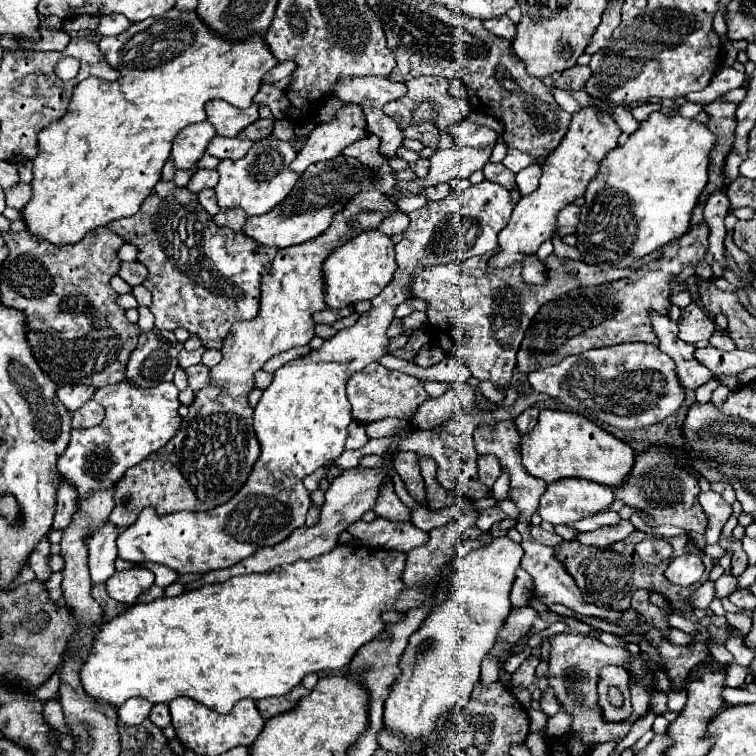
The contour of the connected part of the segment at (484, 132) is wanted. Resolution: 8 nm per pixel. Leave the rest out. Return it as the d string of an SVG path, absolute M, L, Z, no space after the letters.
M468 119L458 121L452 127L452 135L458 145L468 145L468 147L496 145L496 141L498 141L498 133L494 133L490 127L480 127Z

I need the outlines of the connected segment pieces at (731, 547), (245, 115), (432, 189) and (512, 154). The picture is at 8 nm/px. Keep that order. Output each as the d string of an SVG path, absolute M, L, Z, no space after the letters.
M720 539L720 545L722 545L722 549L726 549L726 551L732 553L732 569L730 569L730 575L732 577L740 577L746 571L746 567L748 567L748 557L746 557L746 553L742 549L742 543L740 541L728 543L726 539Z
M214 99L206 103L206 115L208 123L216 129L216 135L220 137L238 137L238 133L254 123L258 119L258 105L250 105L248 109L230 107L230 103Z
M441 183L428 187L426 193L422 193L422 195L428 197L430 201L434 201L434 199L444 199L444 195L446 195L448 191L450 191L450 189L448 189L448 183Z
M508 147L508 153L506 153L506 157L504 157L502 163L508 165L508 169L512 169L514 173L518 173L520 169L528 167L532 161L534 161L534 157L526 155L522 151L514 151L514 147Z

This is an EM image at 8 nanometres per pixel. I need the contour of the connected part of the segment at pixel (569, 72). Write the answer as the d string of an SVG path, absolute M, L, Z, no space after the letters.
M576 65L576 67L566 69L562 73L562 77L556 81L556 85L562 87L562 89L572 89L572 91L574 89L584 89L590 75L592 75L592 71L590 71L588 65Z

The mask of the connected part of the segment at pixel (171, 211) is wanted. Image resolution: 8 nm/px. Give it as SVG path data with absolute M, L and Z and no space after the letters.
M158 181L136 215L116 219L108 227L126 243L138 247L138 259L150 271L148 279L142 285L152 293L150 311L156 317L156 329L174 331L178 327L184 327L188 333L198 335L202 345L220 349L222 339L226 337L234 321L250 321L258 315L262 277L270 275L278 249L262 247L242 233L214 225L212 217L198 203L198 195L190 193L186 187L180 189L174 185L174 181Z

